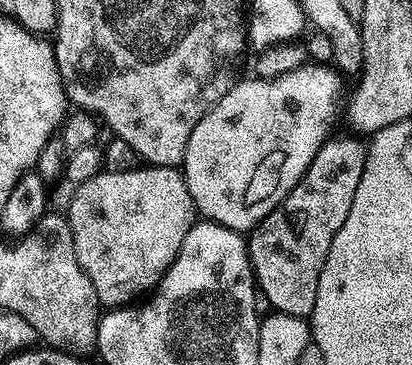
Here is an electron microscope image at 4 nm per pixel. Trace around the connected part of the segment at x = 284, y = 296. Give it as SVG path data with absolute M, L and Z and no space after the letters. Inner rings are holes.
M354 136L327 137L300 183L259 225L249 230L254 279L265 304L267 301L275 313L309 318L312 307L316 307L316 287L324 259L328 259L328 247L332 247L336 231L344 227L344 219L352 211L352 199L356 199L356 187L360 187L360 175L364 175L368 145L361 136Z

